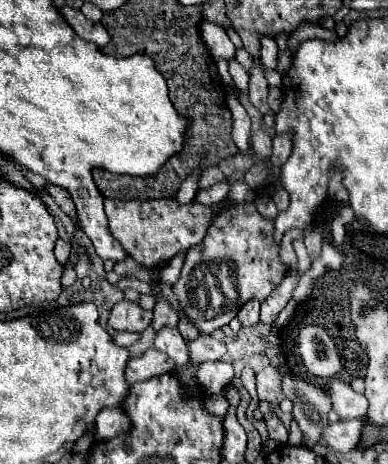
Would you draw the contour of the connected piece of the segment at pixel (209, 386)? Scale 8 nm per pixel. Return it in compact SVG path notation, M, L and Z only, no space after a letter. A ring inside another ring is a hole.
M209 361L207 371L197 371L197 379L207 393L221 393L223 387L233 381L233 365L223 361Z

